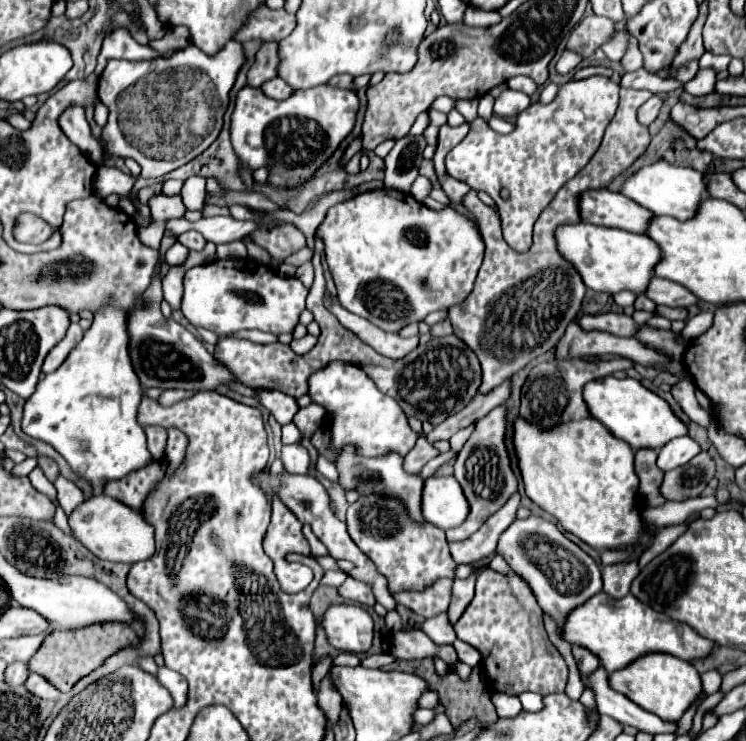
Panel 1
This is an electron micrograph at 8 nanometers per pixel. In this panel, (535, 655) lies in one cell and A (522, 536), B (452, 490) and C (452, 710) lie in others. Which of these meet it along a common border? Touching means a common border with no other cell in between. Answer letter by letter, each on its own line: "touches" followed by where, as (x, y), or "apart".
A: touches (530, 589)
B: apart
C: touches (484, 673)

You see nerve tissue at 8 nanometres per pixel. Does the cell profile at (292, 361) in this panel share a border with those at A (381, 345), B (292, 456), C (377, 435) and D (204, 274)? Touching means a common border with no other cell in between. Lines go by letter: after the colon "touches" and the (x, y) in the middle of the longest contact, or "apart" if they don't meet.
A: touches (362, 339)
B: apart
C: touches (366, 374)
D: touches (306, 299)

